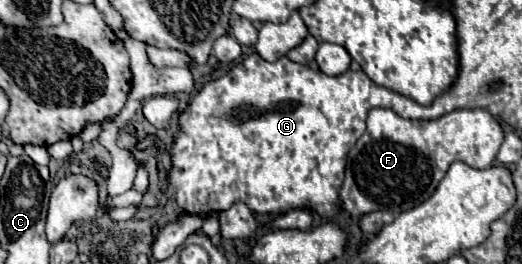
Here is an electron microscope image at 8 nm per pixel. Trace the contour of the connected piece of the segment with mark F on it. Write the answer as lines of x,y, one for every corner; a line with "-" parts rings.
372,108
366,118
366,132
358,138
358,142
352,146
348,154
346,164
346,178
340,188
340,208
356,218
362,218
366,212
376,210
388,210
394,216
416,208
424,200
432,196
438,182
444,178
448,166
456,160
462,160
474,168
488,168
494,164
496,154
504,140
504,130
500,122
486,110
454,110
450,114
444,114
436,120
408,120
398,116
396,112
388,108

